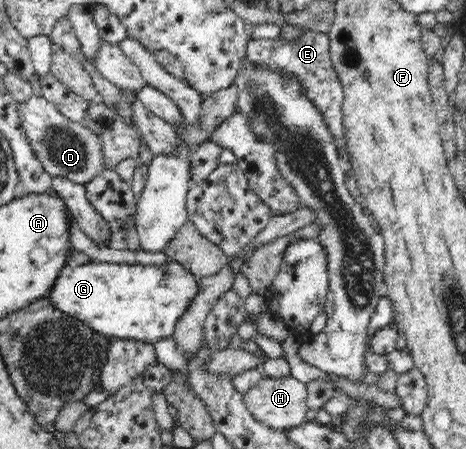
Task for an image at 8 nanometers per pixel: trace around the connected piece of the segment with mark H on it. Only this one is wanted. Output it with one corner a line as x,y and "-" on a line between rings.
264,376
243,395
243,403
252,418
261,425
274,430
286,430
307,421
307,386
293,376

